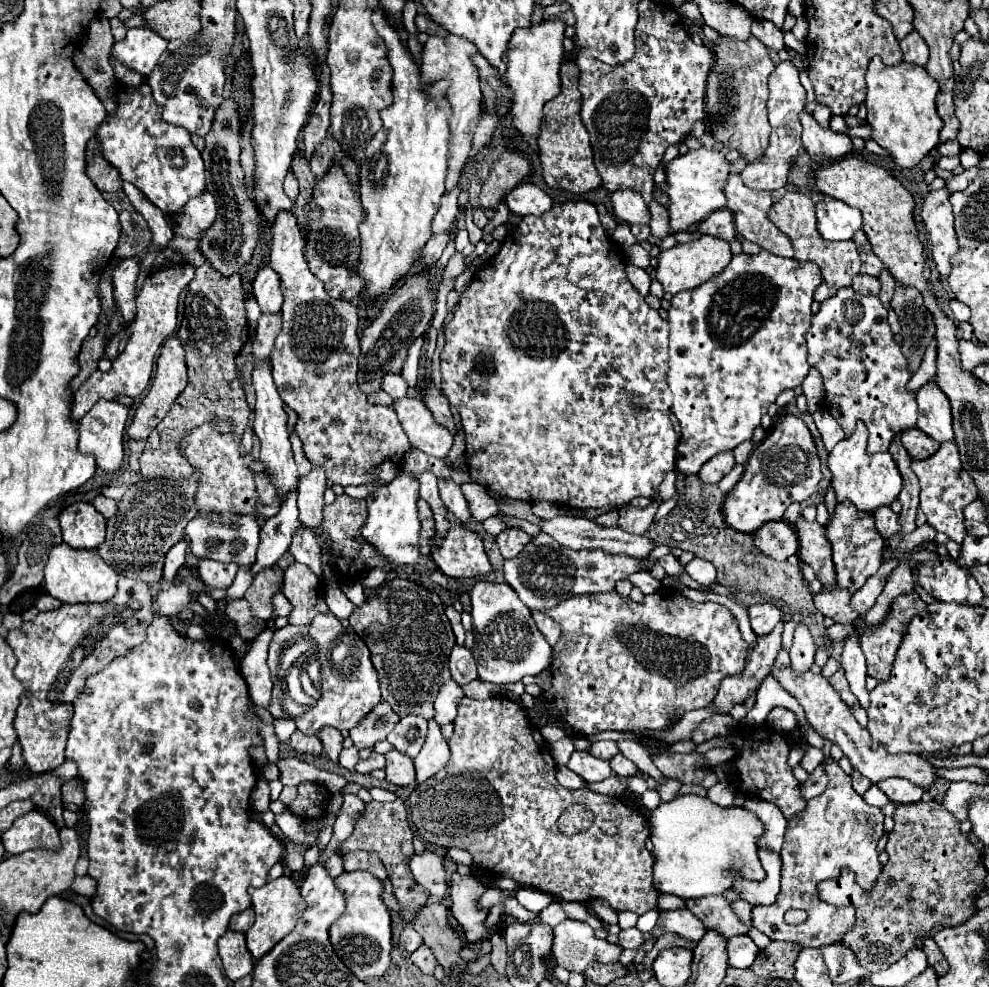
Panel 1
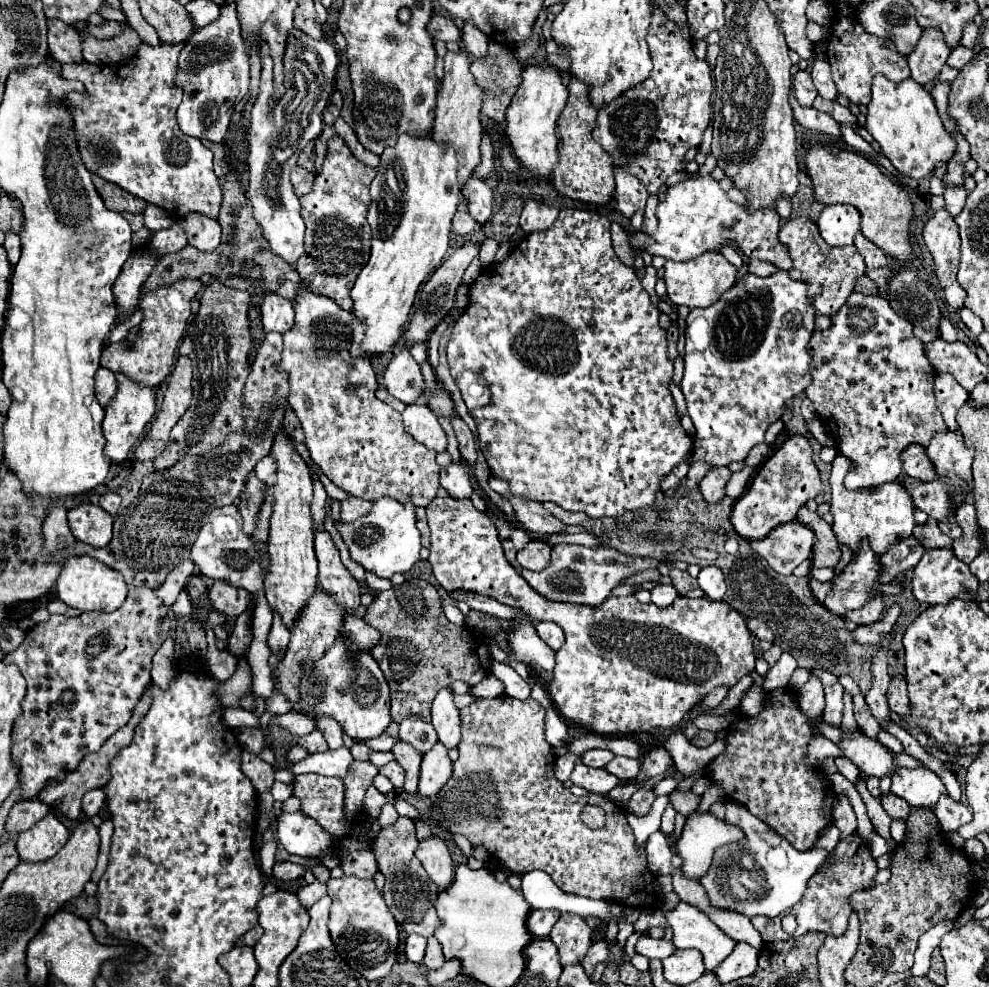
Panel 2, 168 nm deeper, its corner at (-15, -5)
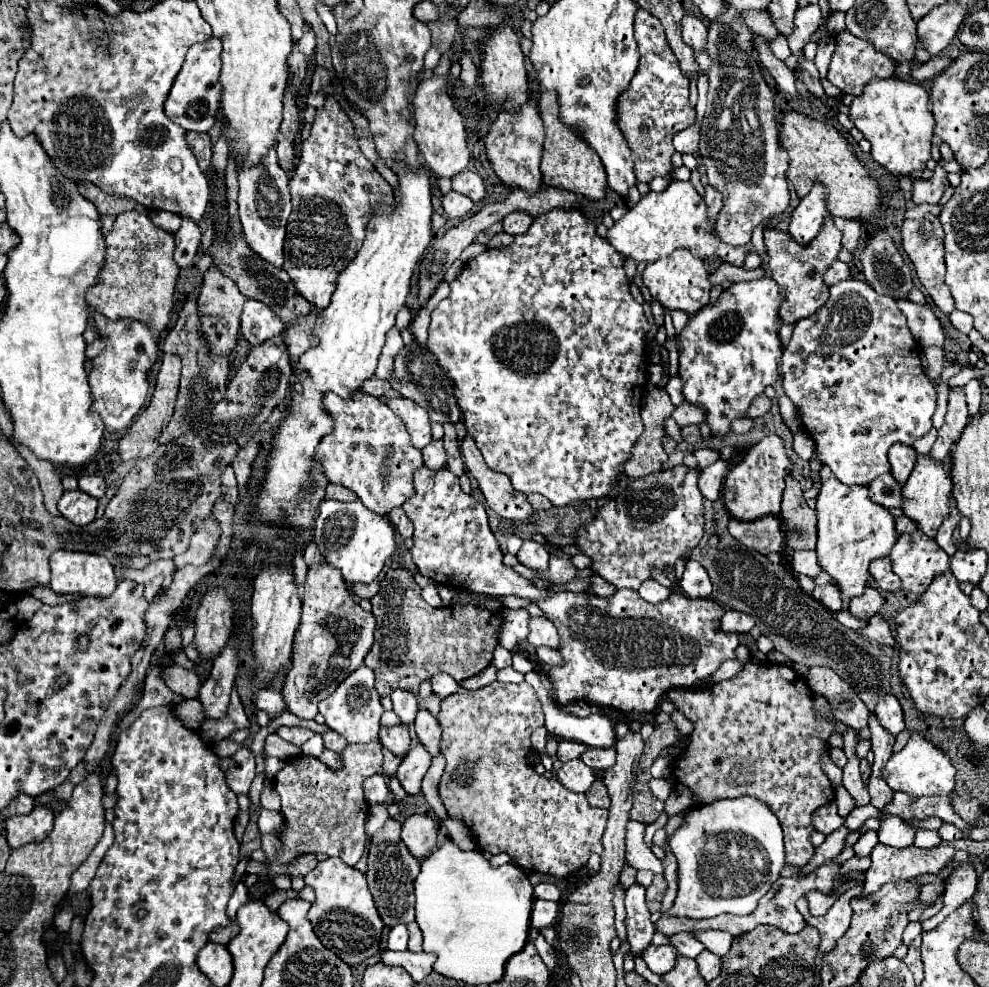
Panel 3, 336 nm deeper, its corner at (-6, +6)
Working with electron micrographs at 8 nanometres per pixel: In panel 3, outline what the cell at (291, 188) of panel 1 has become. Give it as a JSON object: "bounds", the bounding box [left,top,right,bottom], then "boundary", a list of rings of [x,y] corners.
{"bounds":[276,138,294,172],"boundary":[[[280,138],[276,144],[276,154],[278,154],[278,164],[282,170],[290,172],[294,168],[294,148],[292,142],[286,138]]]}

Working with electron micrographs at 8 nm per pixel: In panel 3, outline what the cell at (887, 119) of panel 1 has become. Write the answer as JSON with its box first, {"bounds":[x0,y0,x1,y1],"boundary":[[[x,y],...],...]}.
{"bounds":[848,78,934,176],"boundary":[[[898,78],[872,80],[864,88],[864,92],[852,100],[848,118],[870,142],[870,146],[872,146],[870,156],[874,158],[874,162],[878,162],[882,168],[886,168],[892,176],[910,176],[912,172],[922,172],[926,168],[926,162],[930,160],[930,140],[932,140],[934,118],[930,112],[930,98],[920,84],[898,80]]]}

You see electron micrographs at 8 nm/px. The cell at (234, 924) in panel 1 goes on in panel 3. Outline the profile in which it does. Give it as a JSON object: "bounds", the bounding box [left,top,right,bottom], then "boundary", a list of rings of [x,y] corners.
{"bounds":[210,922,238,944],"boundary":[[[234,922],[234,924],[230,924],[230,926],[224,926],[224,928],[216,928],[216,930],[212,930],[210,932],[210,942],[216,942],[216,944],[228,944],[234,936],[238,934],[238,924]]]}

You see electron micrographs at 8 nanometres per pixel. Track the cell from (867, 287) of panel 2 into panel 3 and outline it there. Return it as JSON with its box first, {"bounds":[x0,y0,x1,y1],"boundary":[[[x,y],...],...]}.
{"bounds":[824,260,850,284],"boundary":[[[834,260],[828,268],[826,268],[826,272],[824,272],[826,276],[824,276],[824,284],[836,284],[836,282],[842,282],[842,280],[846,280],[846,278],[850,278],[850,266],[848,264],[844,264],[844,262],[840,262],[840,260]]]}

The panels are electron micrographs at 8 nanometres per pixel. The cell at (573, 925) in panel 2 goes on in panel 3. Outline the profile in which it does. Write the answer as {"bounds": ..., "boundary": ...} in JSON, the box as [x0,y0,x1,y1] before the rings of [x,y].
{"bounds":[532,900,558,930],"boundary":[[[536,900],[532,910],[532,926],[536,926],[538,930],[542,930],[544,926],[554,926],[558,920],[558,906],[558,902]]]}

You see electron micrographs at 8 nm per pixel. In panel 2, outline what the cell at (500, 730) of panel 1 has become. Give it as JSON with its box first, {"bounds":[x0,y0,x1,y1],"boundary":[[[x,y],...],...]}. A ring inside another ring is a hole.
{"bounds":[429,697,661,907],"boundary":[[[495,697],[495,699],[479,699],[477,703],[471,703],[467,705],[465,709],[461,709],[461,719],[463,719],[463,735],[461,735],[461,743],[459,743],[459,759],[455,761],[453,765],[453,777],[445,783],[445,787],[437,793],[437,797],[433,799],[433,807],[429,811],[431,815],[431,821],[449,831],[451,835],[459,833],[463,837],[469,839],[469,843],[473,847],[485,847],[491,855],[495,855],[503,867],[509,871],[509,873],[515,873],[515,875],[525,875],[529,871],[545,871],[549,873],[555,883],[559,883],[559,887],[563,887],[563,891],[567,893],[573,893],[573,895],[583,895],[583,897],[589,897],[589,899],[605,899],[605,901],[617,901],[621,905],[627,905],[627,907],[649,907],[649,905],[657,905],[657,901],[661,897],[657,897],[657,877],[649,871],[649,865],[647,865],[647,853],[645,853],[645,843],[639,847],[635,843],[635,835],[633,835],[633,829],[629,827],[627,823],[627,817],[625,817],[625,811],[615,805],[613,801],[609,799],[603,799],[601,795],[599,797],[575,797],[557,777],[555,777],[555,753],[553,753],[553,747],[545,741],[545,725],[543,725],[543,719],[545,719],[545,709],[539,707],[539,703],[535,703],[535,699],[527,699],[527,701],[519,701],[519,699],[513,699],[513,697]],[[591,803],[591,805],[599,805],[601,809],[607,811],[607,823],[603,829],[597,829],[597,831],[591,831],[589,827],[585,827],[579,819],[579,813],[583,811],[583,807]]]}

